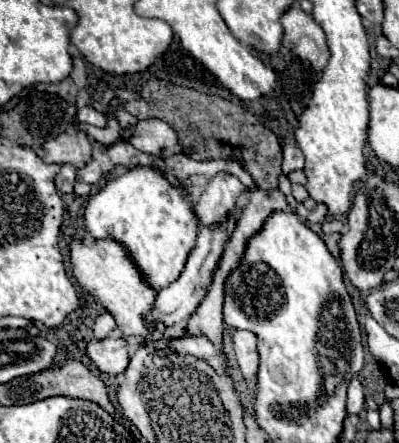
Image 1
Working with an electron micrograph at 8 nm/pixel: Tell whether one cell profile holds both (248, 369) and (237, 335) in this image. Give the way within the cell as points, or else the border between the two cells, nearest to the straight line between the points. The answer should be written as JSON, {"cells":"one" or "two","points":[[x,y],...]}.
{"cells":"one","points":[[242,352]]}

